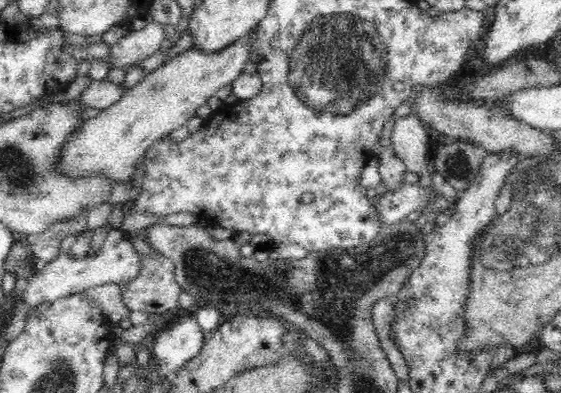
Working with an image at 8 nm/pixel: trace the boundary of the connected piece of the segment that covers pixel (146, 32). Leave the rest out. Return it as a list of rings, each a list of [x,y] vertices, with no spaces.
[[[153,20],[141,30],[129,29],[116,44],[110,46],[103,63],[127,70],[131,65],[151,57],[162,47],[163,41],[162,24]]]

